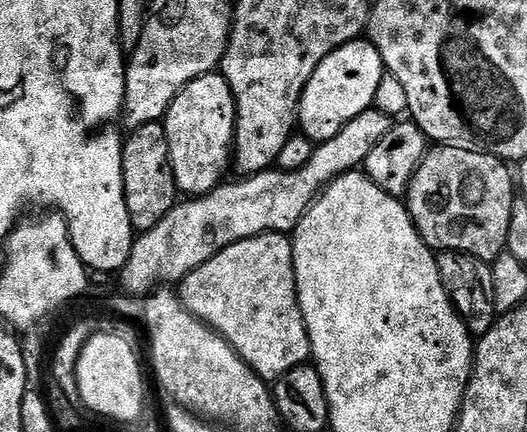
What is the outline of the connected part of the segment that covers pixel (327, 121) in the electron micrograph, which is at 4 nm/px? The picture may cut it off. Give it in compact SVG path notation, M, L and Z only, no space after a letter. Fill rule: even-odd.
M353 38L341 48L333 50L326 58L322 58L322 62L318 62L318 66L312 71L310 78L302 85L302 91L298 96L299 131L313 142L323 142L334 138L334 134L338 134L338 130L342 130L354 118L358 118L363 112L367 112L373 107L379 80L384 73L386 73L386 69L380 60L378 50L373 44L368 43L367 39Z

